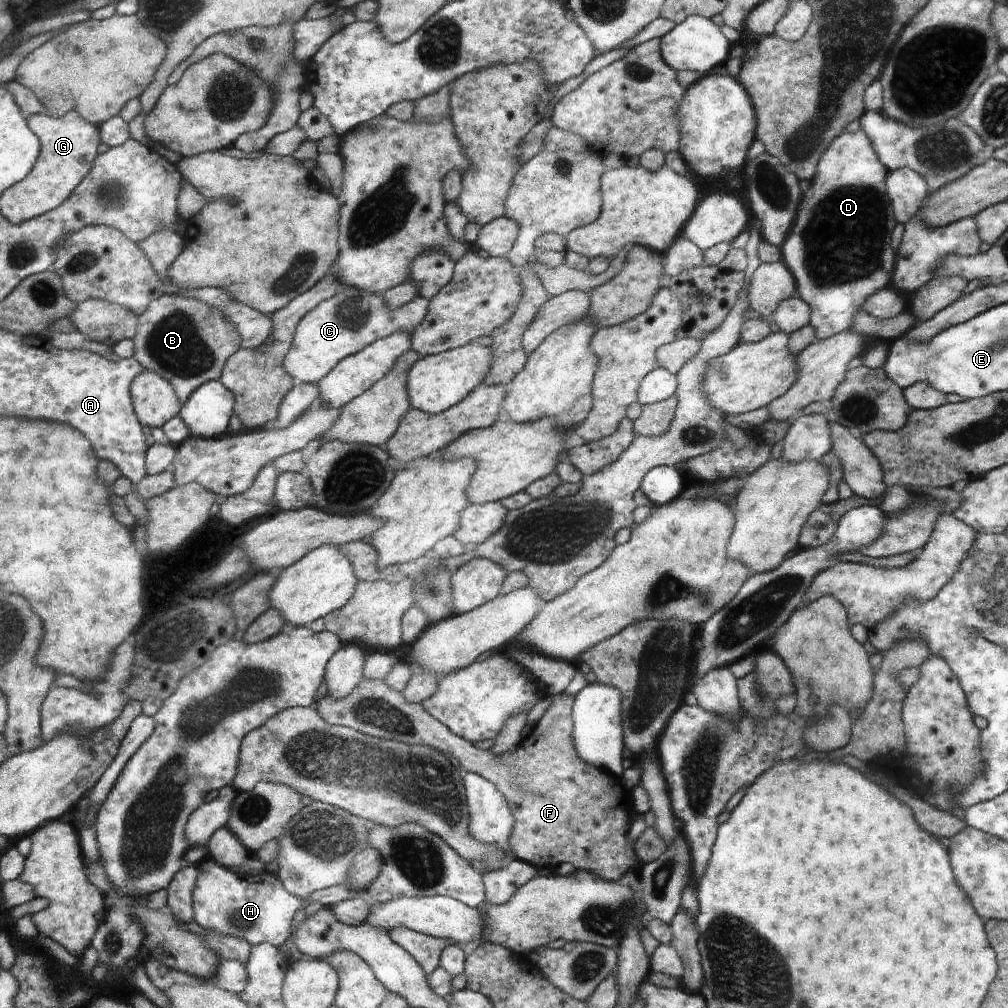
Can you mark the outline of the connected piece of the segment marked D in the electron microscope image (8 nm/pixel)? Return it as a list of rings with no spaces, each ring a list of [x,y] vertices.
[[[858,132],[841,135],[834,140],[819,160],[818,174],[811,187],[804,192],[798,217],[790,234],[781,245],[781,261],[792,274],[797,295],[811,310],[809,325],[814,328],[815,340],[828,340],[842,335],[854,323],[856,312],[866,298],[892,283],[898,257],[890,247],[893,229],[896,227],[891,198],[887,196],[888,169],[882,165],[871,138]]]

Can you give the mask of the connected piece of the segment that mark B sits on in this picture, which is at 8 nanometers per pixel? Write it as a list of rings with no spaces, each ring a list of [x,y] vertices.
[[[166,294],[140,316],[138,334],[134,336],[136,359],[146,372],[158,372],[175,385],[180,400],[186,406],[188,400],[204,384],[222,379],[224,368],[232,356],[242,352],[240,330],[210,304],[198,298]]]

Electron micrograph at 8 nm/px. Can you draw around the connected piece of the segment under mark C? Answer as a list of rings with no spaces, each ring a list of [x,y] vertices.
[[[340,288],[332,299],[324,300],[300,320],[294,335],[294,346],[287,353],[283,365],[294,382],[317,384],[348,356],[370,347],[376,340],[398,332],[412,334],[427,318],[430,305],[430,299],[417,295],[402,308],[391,308],[381,295],[367,289]]]

